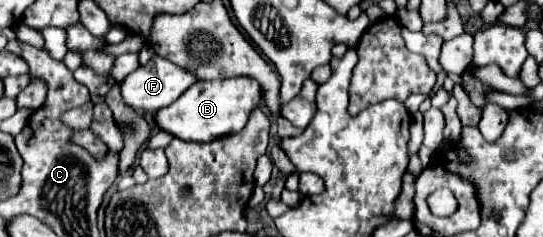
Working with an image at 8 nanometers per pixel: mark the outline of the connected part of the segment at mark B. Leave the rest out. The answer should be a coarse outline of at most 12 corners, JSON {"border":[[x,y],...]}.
{"border":[[254,78],[200,80],[160,130],[210,142],[240,132],[262,102]]}

